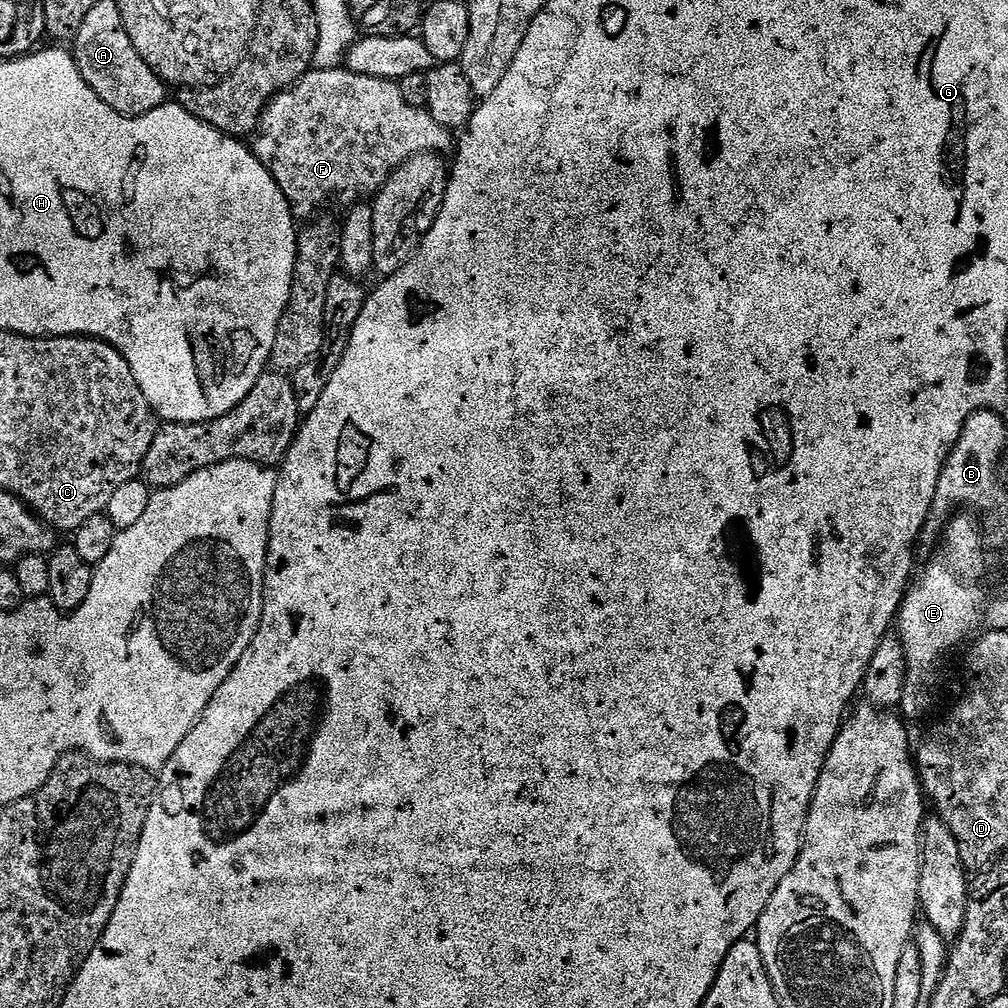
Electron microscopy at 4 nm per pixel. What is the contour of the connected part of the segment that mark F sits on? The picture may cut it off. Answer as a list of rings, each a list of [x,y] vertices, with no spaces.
[[[347,67],[309,70],[295,85],[269,100],[261,114],[260,125],[250,147],[266,170],[278,182],[288,199],[293,217],[312,218],[327,200],[341,196],[356,202],[359,196],[371,197],[380,191],[407,160],[425,154],[444,154],[453,147],[449,129],[443,128],[428,113],[427,107],[415,108],[404,97],[394,80],[370,78],[366,74],[348,71]]]

